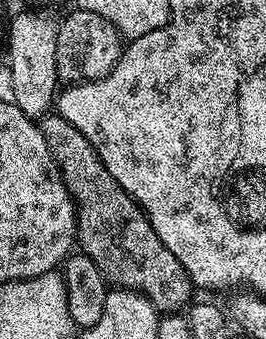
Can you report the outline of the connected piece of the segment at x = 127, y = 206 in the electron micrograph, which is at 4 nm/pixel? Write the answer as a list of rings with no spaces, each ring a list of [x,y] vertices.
[[[52,111],[46,113],[44,117],[38,118],[37,124],[61,171],[65,187],[71,192],[72,199],[75,200],[78,248],[85,255],[89,255],[89,259],[93,259],[93,263],[97,263],[97,267],[101,267],[101,275],[112,286],[132,289],[145,295],[145,299],[149,299],[149,303],[153,303],[153,307],[159,310],[160,314],[178,314],[192,300],[190,297],[191,293],[193,294],[193,286],[185,267],[181,267],[181,263],[177,263],[173,251],[169,251],[165,247],[165,243],[161,243],[161,239],[157,239],[157,231],[153,231],[149,219],[143,214],[143,208],[124,191],[121,183],[117,183],[117,179],[113,179],[113,175],[109,175],[109,171],[105,171],[105,163],[101,163],[97,151],[93,151],[93,143],[89,143],[89,139],[85,139],[85,135],[81,135],[81,131],[77,131],[77,127],[73,127],[73,123],[69,123],[57,111]]]

